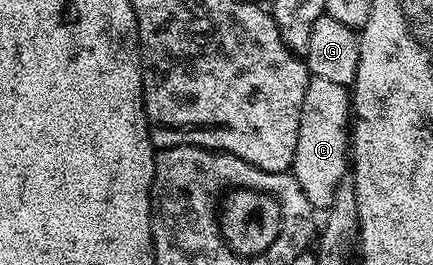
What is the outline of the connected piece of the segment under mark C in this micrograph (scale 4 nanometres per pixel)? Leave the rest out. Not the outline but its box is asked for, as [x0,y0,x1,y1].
[290,76,354,210]

